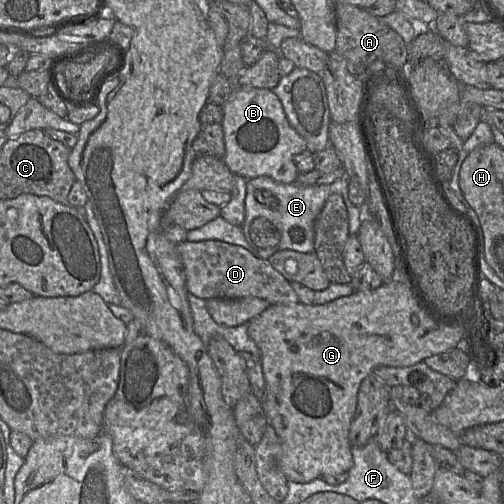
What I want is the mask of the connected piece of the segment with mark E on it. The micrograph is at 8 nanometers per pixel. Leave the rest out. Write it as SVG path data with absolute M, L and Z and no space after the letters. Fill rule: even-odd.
M346 175L337 179L331 184L320 185L320 186L302 185L300 183L297 183L296 181L290 184L284 184L284 183L277 182L267 176L259 176L256 178L248 179L246 185L247 187L246 187L246 197L245 197L245 224L244 224L245 230L249 230L249 235L250 235L250 225L252 221L257 217L264 217L267 220L269 220L280 232L279 243L275 247L261 248L262 250L270 249L271 251L276 249L277 252L281 250L294 250L301 253L313 252L315 219L323 209L327 198L334 193L340 194L343 197L343 200L345 202L347 212L348 212L349 235L358 237L358 231L361 225L361 221L360 221L361 208L353 205L349 199L349 191L348 191L349 178ZM257 191L259 191L261 197L262 195L267 194L268 199L272 199L272 200L268 201L268 203L264 203L264 204L260 203L257 200Z

